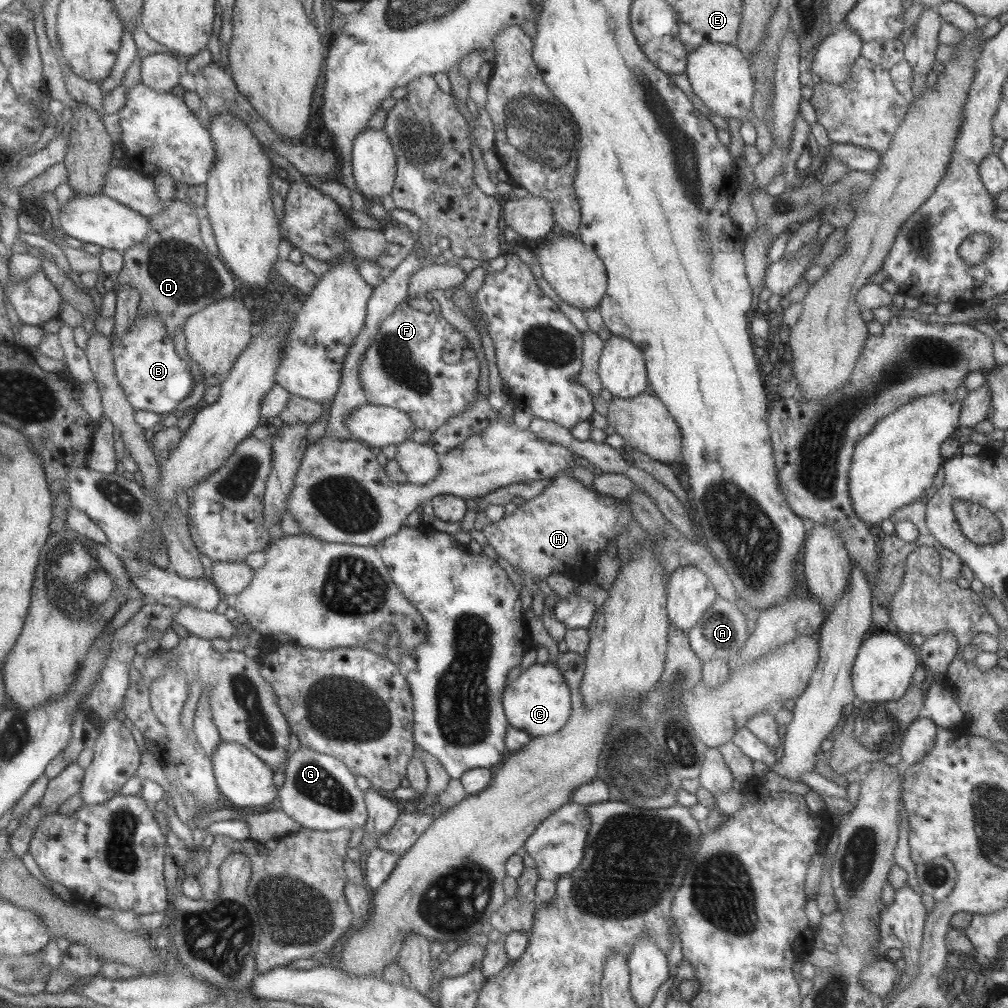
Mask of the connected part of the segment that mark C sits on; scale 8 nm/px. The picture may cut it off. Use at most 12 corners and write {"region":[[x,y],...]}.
{"region":[[534,663],[501,693],[508,726],[530,737],[569,718],[555,665]]}

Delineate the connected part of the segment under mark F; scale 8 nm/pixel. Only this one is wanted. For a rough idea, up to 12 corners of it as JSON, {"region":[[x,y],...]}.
{"region":[[395,309],[361,357],[367,404],[432,432],[479,361],[437,313]]}

